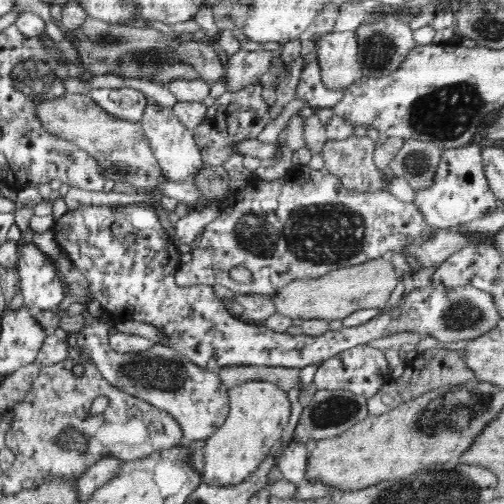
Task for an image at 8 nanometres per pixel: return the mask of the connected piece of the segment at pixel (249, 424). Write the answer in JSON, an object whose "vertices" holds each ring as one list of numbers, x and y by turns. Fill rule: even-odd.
{"vertices":[[251,380,240,383,229,390,229,414,223,426,204,446,205,474,202,482,214,486,238,484,254,474,280,442,284,428,288,426,291,403,286,391,276,383]]}

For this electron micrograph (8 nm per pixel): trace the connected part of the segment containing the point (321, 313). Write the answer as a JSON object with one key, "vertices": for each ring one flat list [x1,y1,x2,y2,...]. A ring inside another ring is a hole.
{"vertices":[[389,255,359,265,332,270,320,278,298,279,271,295,275,312,291,319,344,320,357,310,385,308,398,284,398,274]]}

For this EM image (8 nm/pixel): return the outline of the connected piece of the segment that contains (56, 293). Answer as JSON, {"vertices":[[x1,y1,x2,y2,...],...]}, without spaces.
{"vertices":[[33,242,20,245,15,271,19,275,19,286,24,297,25,306,32,308,34,311,44,311,56,309,62,302,65,296,63,283,57,274,55,264]]}

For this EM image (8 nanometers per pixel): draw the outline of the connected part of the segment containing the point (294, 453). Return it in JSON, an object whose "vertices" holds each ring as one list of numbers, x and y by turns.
{"vertices":[[292,440,282,456,280,456,277,467,284,475,284,479,298,485,305,481,307,476,308,458,310,447,304,443]]}

